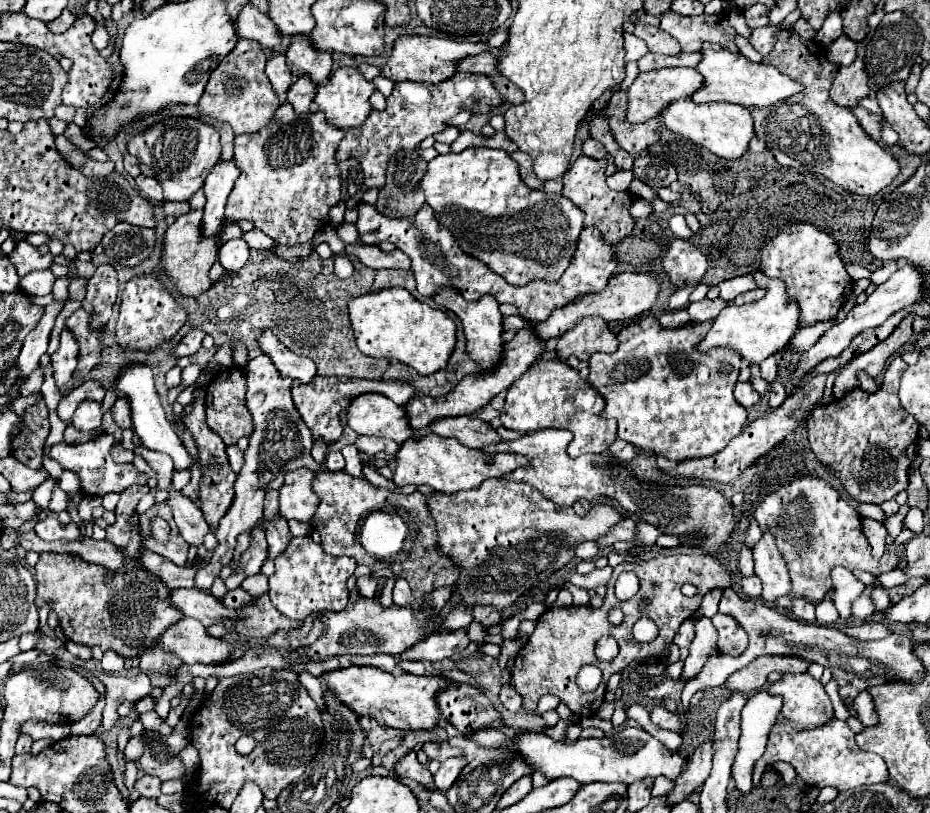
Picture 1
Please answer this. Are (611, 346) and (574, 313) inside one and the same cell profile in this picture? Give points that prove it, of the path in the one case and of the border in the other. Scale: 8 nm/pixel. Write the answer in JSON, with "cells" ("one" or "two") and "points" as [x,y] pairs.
{"cells":"two","points":[[554,341],[556,337],[562,336],[567,330],[571,330],[571,328],[580,324],[581,320],[588,317],[600,316],[613,325]]}

